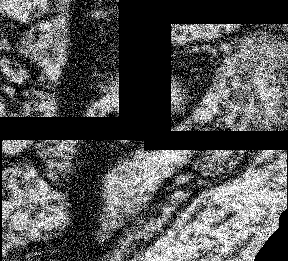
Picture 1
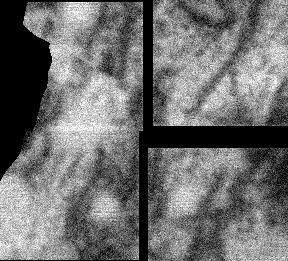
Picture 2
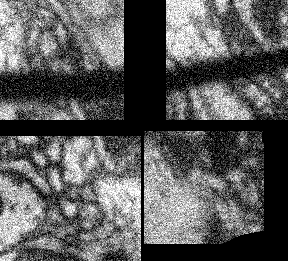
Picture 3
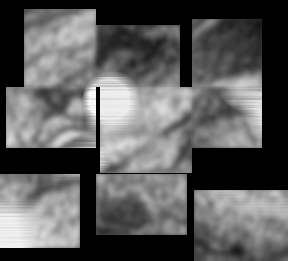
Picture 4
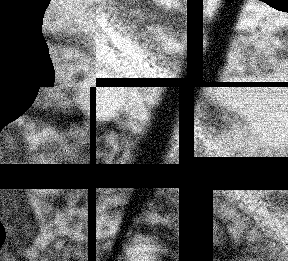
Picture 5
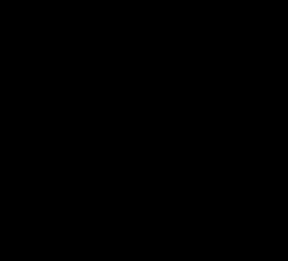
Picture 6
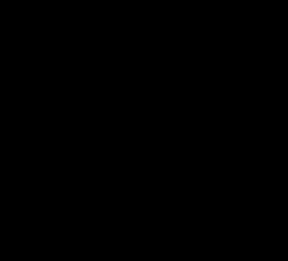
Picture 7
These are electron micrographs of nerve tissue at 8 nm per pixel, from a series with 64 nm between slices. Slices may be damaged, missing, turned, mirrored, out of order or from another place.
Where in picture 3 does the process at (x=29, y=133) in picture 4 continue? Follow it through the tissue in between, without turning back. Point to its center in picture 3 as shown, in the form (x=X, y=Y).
(x=88, y=218)

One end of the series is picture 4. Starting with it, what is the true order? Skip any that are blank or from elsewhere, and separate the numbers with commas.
4, 1, 3, 5, 2

